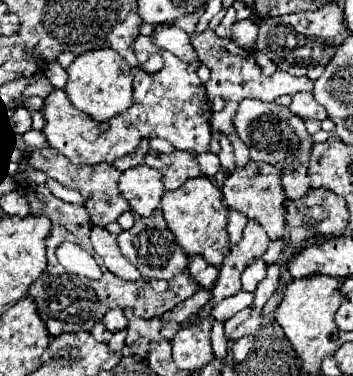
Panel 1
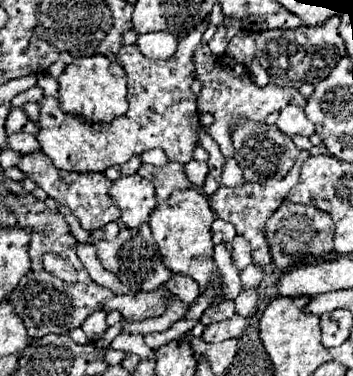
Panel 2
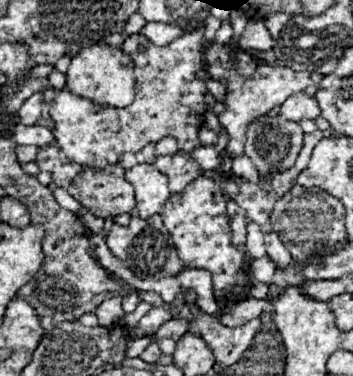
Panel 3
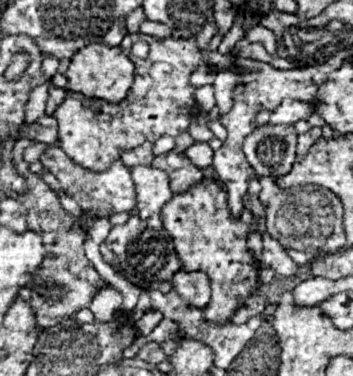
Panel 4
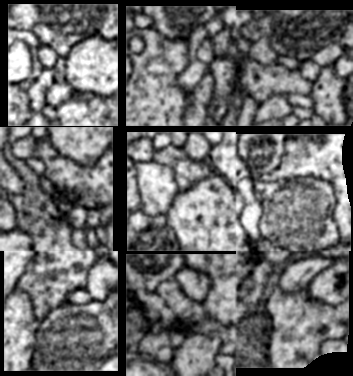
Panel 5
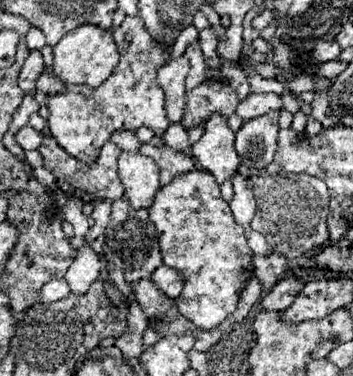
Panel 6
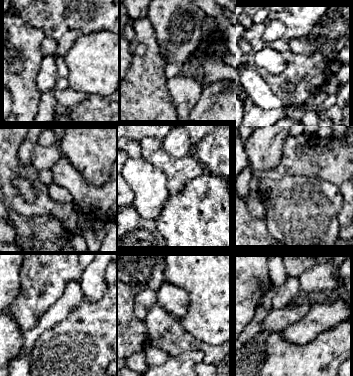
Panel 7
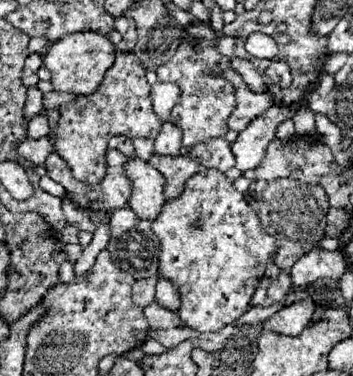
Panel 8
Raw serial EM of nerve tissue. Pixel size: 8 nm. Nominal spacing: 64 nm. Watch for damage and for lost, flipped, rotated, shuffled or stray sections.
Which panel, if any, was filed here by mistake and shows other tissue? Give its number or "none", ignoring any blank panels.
none

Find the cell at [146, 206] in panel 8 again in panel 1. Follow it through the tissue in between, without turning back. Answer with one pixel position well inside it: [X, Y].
[143, 186]

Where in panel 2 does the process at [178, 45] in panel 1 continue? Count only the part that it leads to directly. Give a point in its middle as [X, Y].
[159, 46]

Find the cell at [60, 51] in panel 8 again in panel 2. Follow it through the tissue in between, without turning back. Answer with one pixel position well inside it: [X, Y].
[94, 87]

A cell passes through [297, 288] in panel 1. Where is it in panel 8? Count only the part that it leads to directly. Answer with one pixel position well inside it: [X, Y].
[283, 364]

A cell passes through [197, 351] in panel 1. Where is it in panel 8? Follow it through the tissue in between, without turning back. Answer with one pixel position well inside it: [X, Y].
[172, 374]

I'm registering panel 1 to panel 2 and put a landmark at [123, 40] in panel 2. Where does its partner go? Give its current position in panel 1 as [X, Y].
[130, 31]

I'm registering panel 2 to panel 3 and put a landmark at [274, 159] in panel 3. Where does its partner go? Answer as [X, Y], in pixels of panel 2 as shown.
[263, 173]

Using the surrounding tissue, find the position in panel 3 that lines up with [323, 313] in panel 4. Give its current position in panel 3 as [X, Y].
[323, 313]

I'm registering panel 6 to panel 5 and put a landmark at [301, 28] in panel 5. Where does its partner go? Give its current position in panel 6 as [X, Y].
[301, 24]

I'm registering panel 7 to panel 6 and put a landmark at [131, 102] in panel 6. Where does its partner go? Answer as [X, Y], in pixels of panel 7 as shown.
[146, 109]

